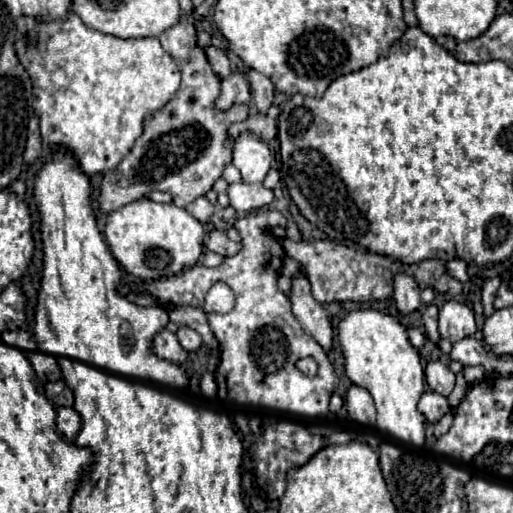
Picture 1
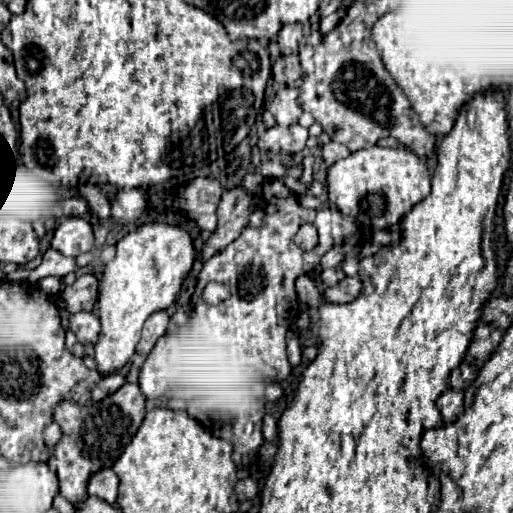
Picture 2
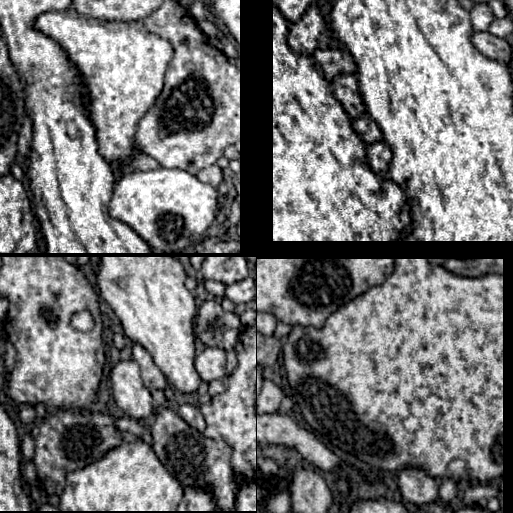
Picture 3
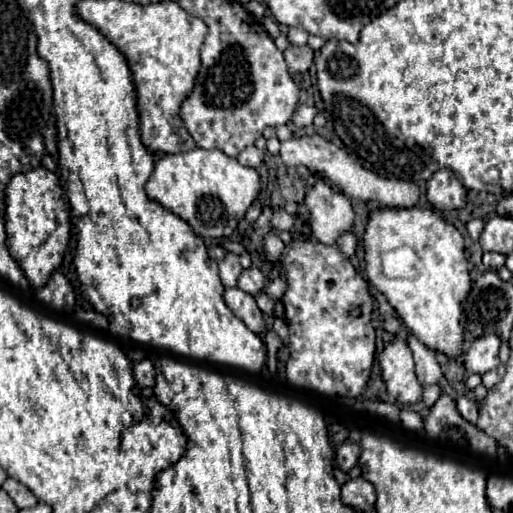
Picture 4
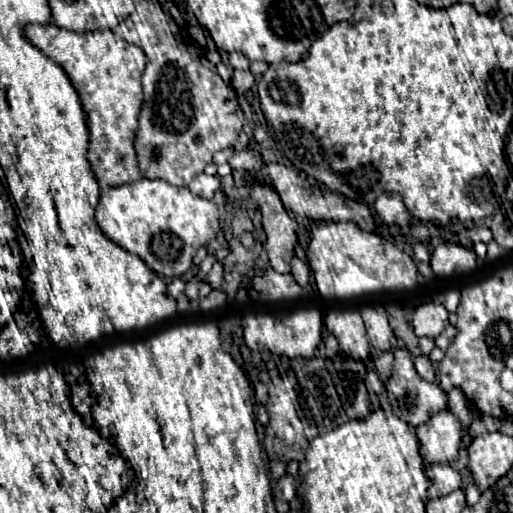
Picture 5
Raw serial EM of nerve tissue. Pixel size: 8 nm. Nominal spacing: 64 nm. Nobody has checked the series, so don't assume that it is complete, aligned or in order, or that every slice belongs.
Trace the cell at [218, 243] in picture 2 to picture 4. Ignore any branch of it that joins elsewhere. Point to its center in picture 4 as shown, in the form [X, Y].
[331, 216]

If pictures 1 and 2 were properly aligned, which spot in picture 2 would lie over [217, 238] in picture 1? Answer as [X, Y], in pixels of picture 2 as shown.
[317, 179]

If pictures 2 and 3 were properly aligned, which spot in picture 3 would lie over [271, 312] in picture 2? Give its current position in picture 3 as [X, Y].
[27, 338]

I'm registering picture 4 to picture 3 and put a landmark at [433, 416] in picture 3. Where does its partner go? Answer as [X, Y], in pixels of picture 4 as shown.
[465, 128]

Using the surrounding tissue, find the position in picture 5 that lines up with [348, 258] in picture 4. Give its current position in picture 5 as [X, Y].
[306, 282]

